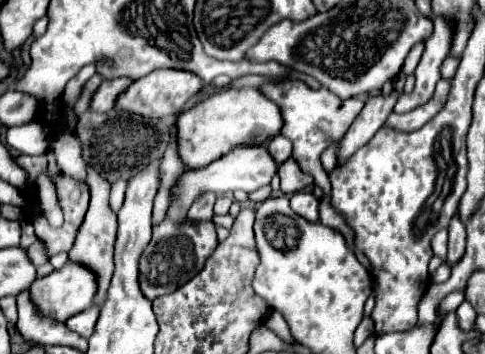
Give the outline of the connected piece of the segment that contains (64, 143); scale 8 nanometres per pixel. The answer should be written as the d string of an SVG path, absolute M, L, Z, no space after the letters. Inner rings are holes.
M60 133L50 145L62 173L80 183L86 183L86 163L82 161L78 139L72 133Z

